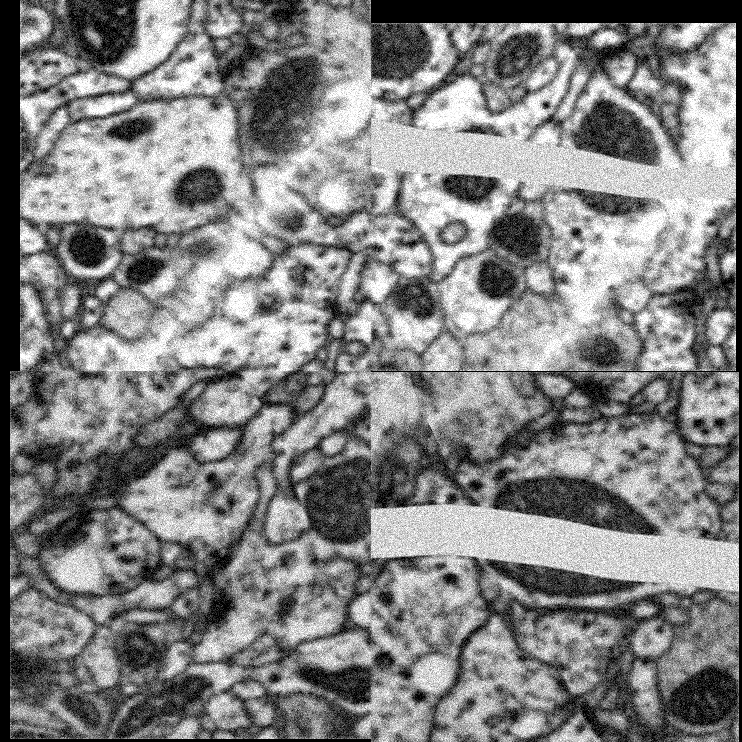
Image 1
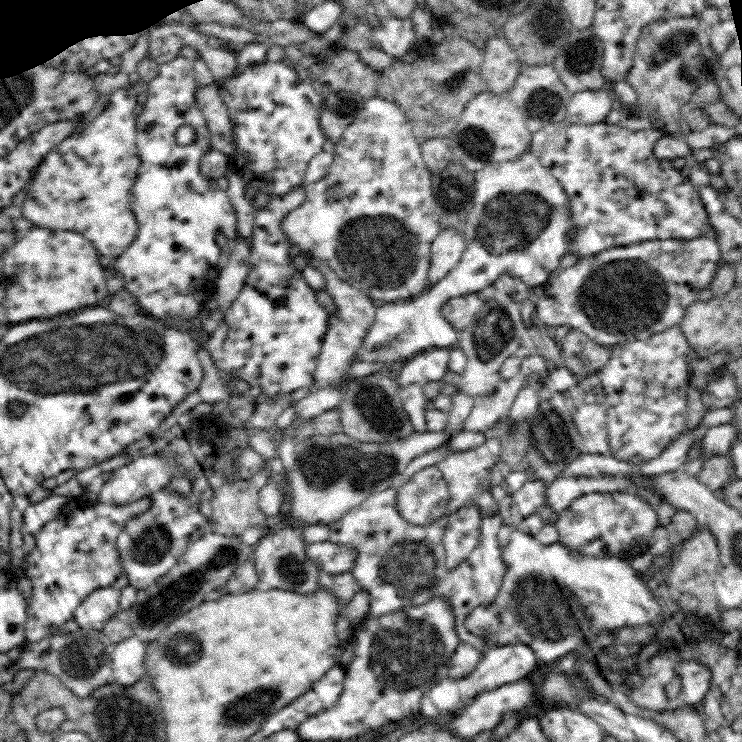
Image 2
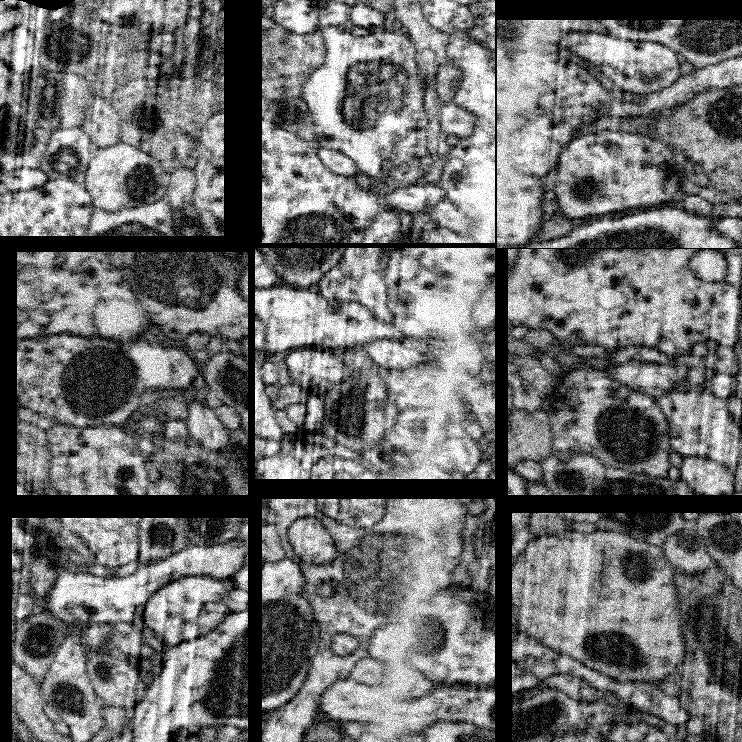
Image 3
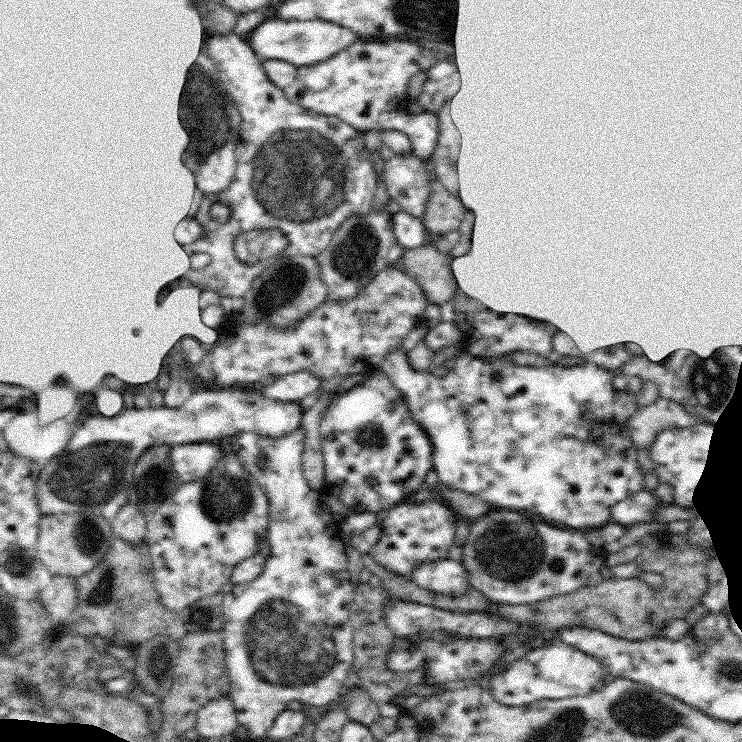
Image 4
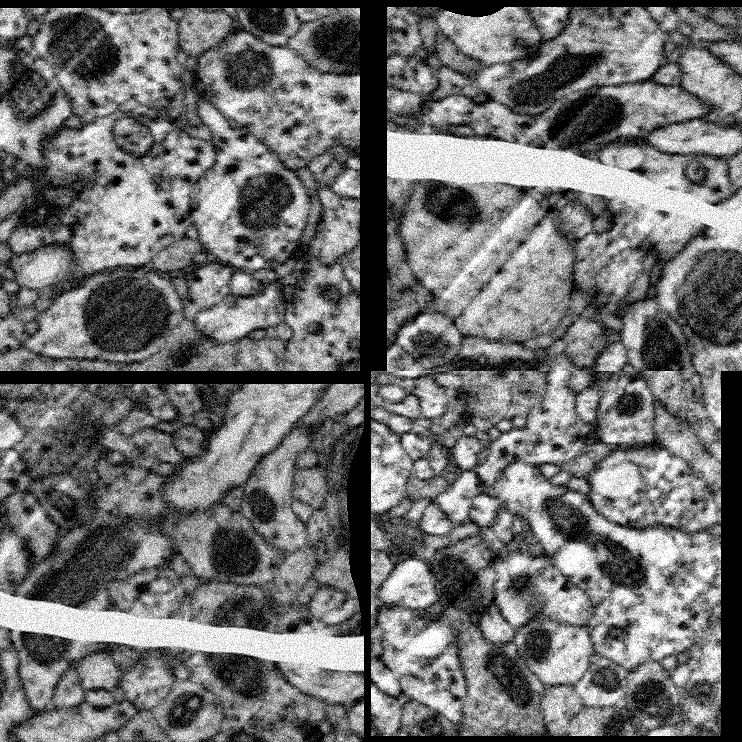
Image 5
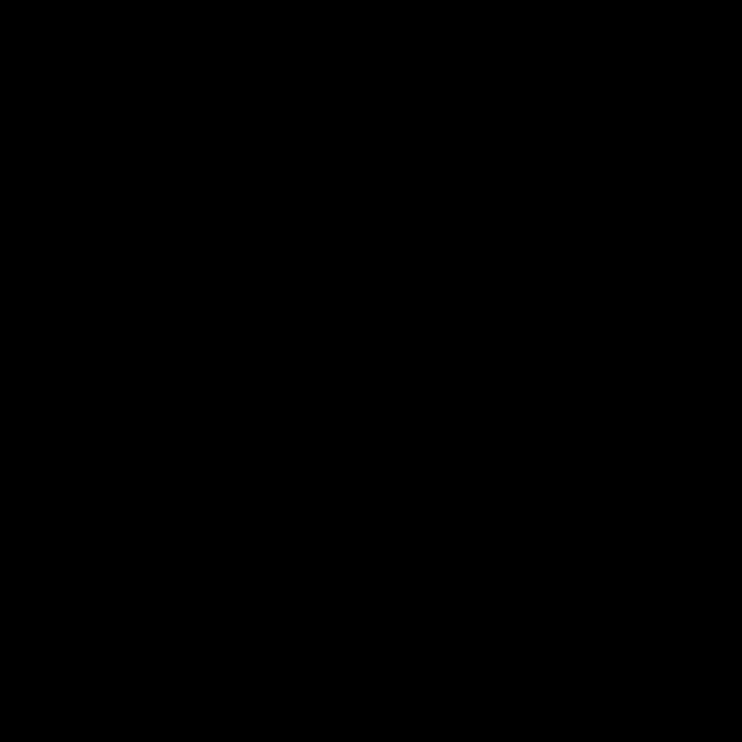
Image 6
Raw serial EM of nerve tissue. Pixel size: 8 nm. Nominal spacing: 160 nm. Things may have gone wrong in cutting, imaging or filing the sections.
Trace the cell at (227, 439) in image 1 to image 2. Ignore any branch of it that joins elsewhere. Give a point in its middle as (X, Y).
(502, 664)

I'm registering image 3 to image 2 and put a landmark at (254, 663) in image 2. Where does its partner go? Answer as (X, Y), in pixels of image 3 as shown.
(572, 602)

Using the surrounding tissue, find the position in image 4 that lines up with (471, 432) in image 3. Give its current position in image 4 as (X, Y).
(390, 270)

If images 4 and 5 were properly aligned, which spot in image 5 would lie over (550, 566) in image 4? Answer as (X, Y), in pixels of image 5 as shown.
(82, 330)

